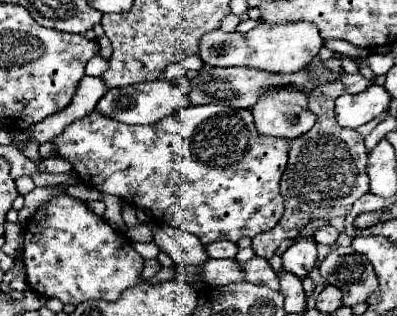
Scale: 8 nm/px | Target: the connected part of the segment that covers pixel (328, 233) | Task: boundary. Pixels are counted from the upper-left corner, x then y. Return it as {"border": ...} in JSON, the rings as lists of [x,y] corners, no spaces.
{"border":[[[324,226],[324,228],[316,230],[316,234],[314,234],[314,240],[318,244],[334,244],[336,238],[338,238],[338,230],[332,226]]]}

